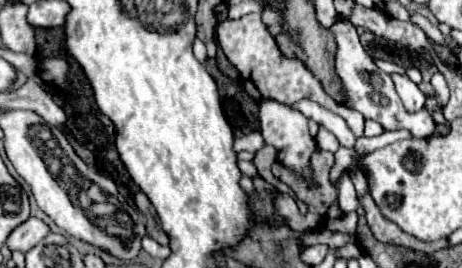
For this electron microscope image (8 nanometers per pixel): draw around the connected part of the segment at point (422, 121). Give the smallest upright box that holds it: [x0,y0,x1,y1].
[328,20,436,138]

